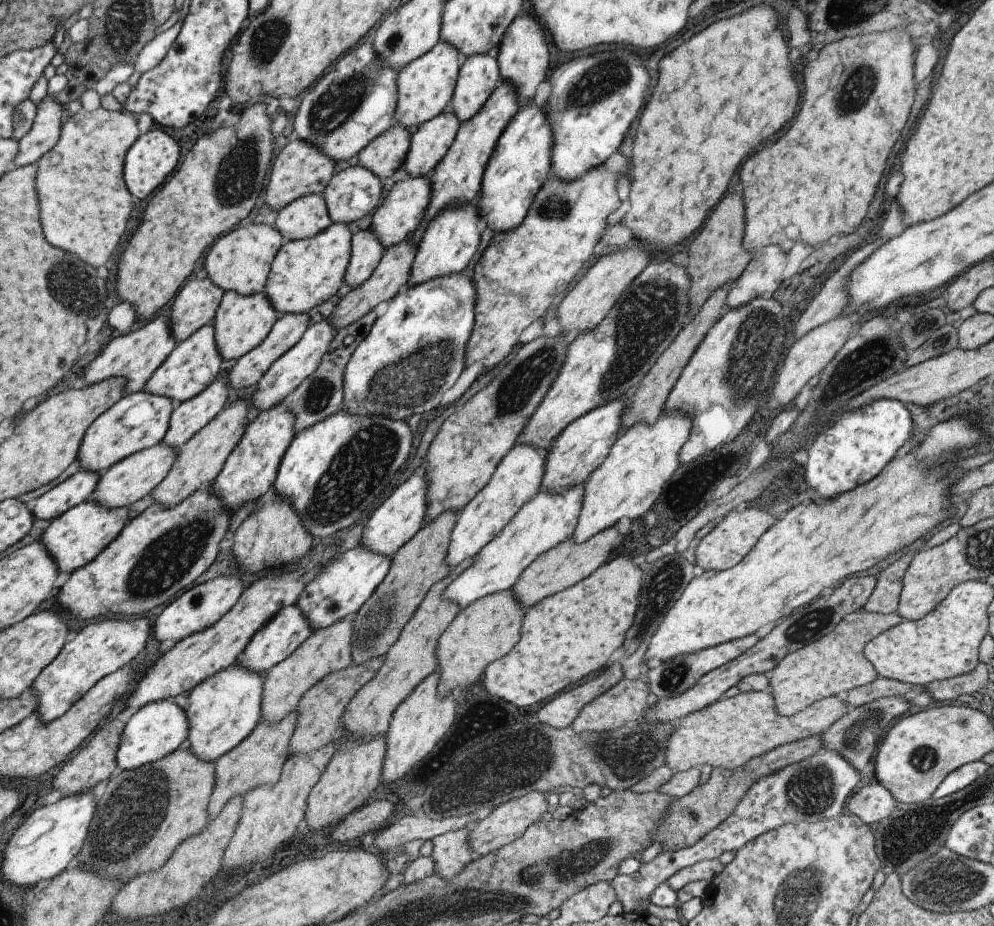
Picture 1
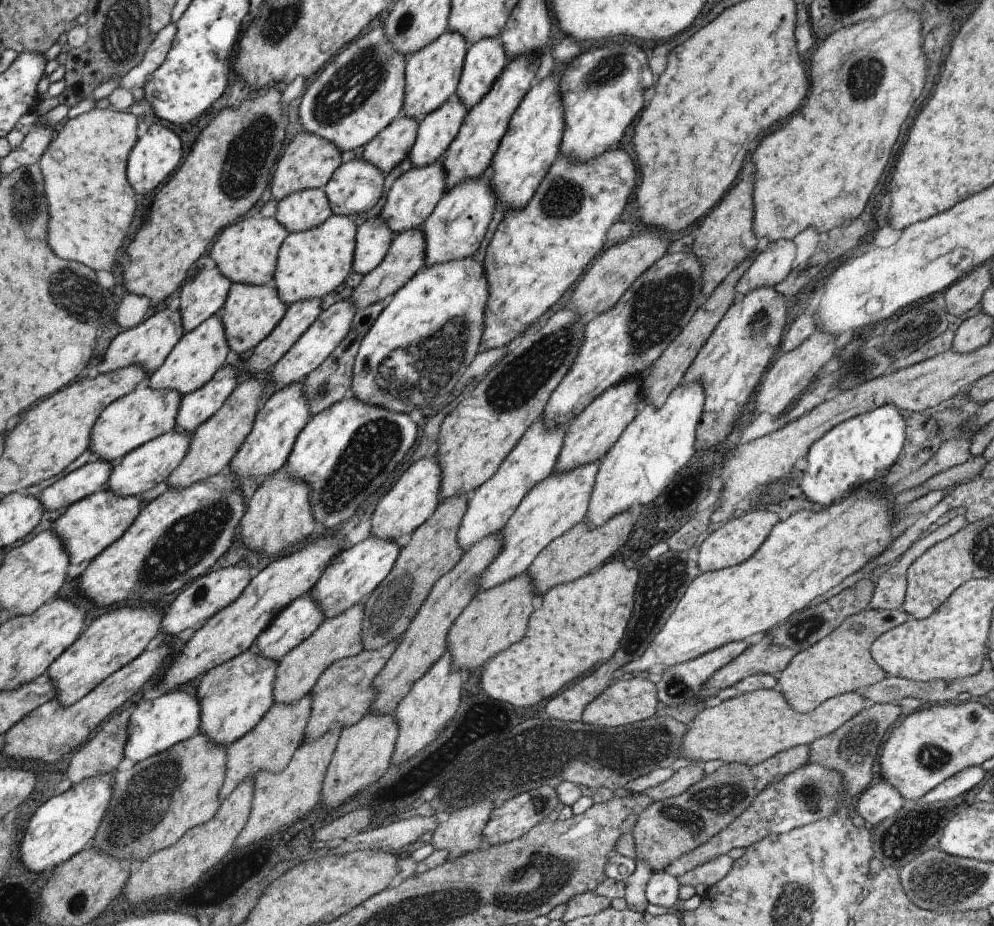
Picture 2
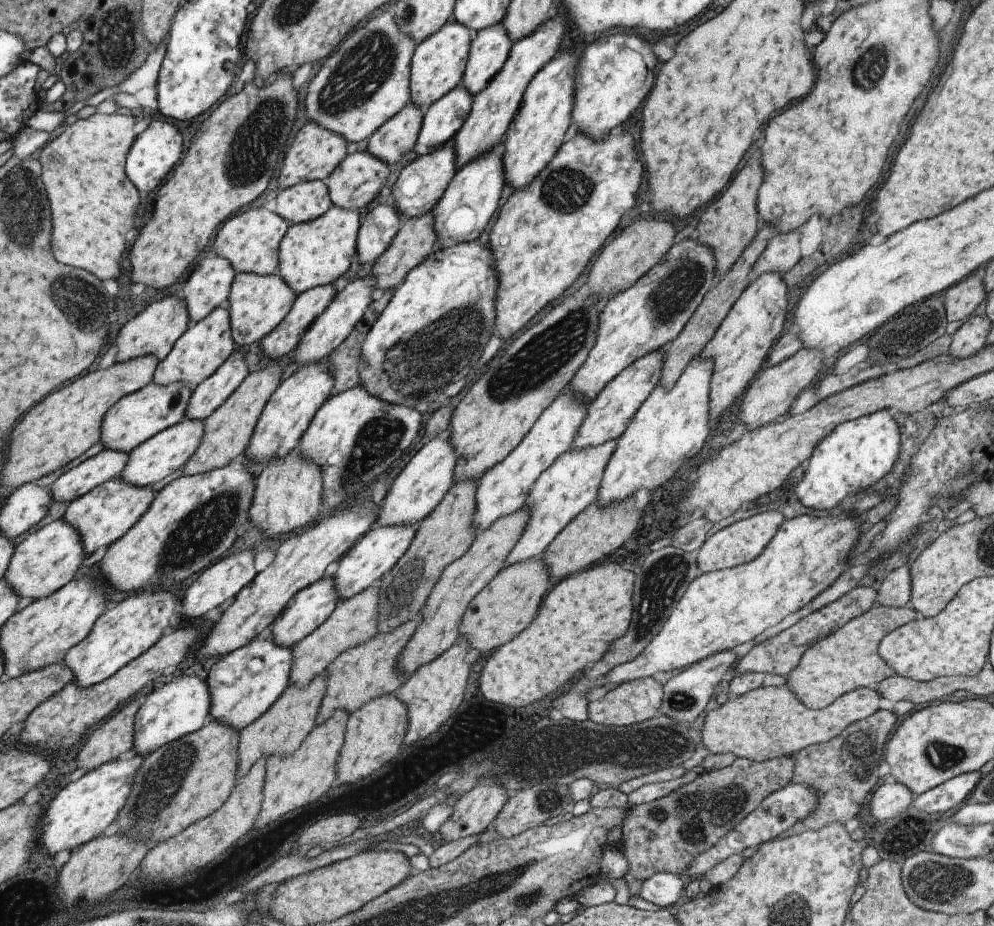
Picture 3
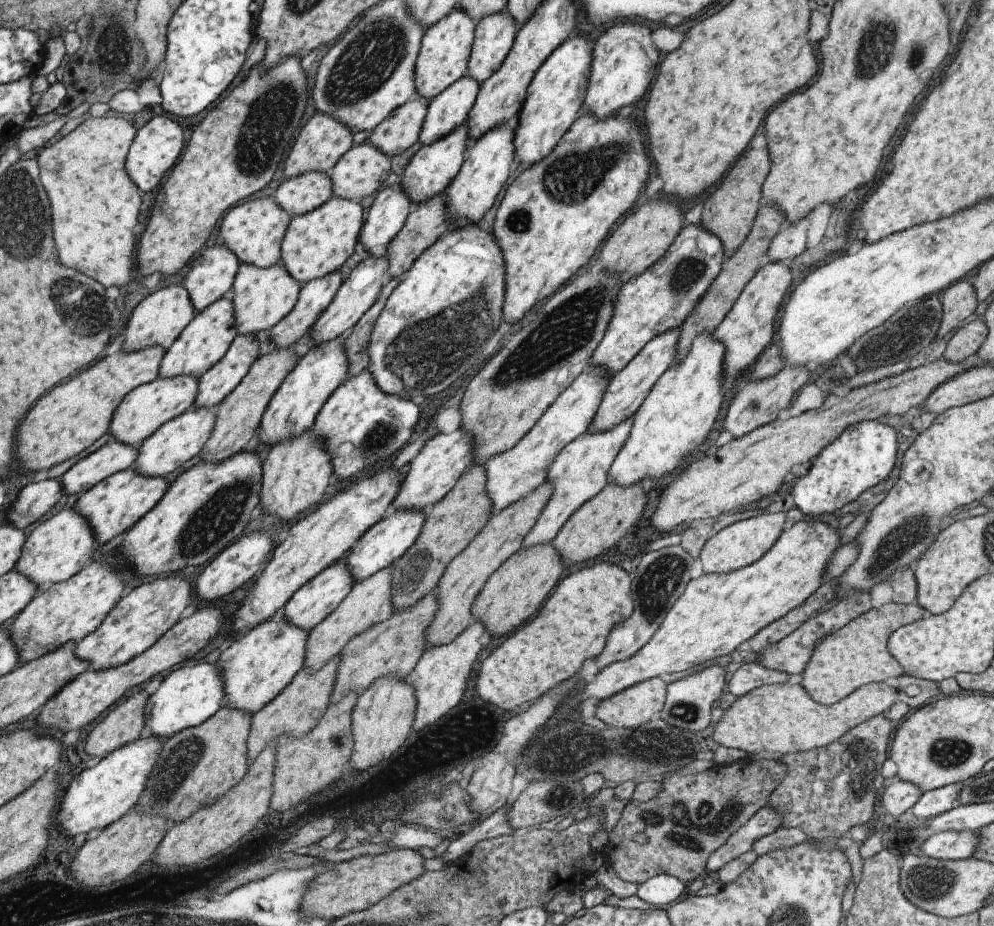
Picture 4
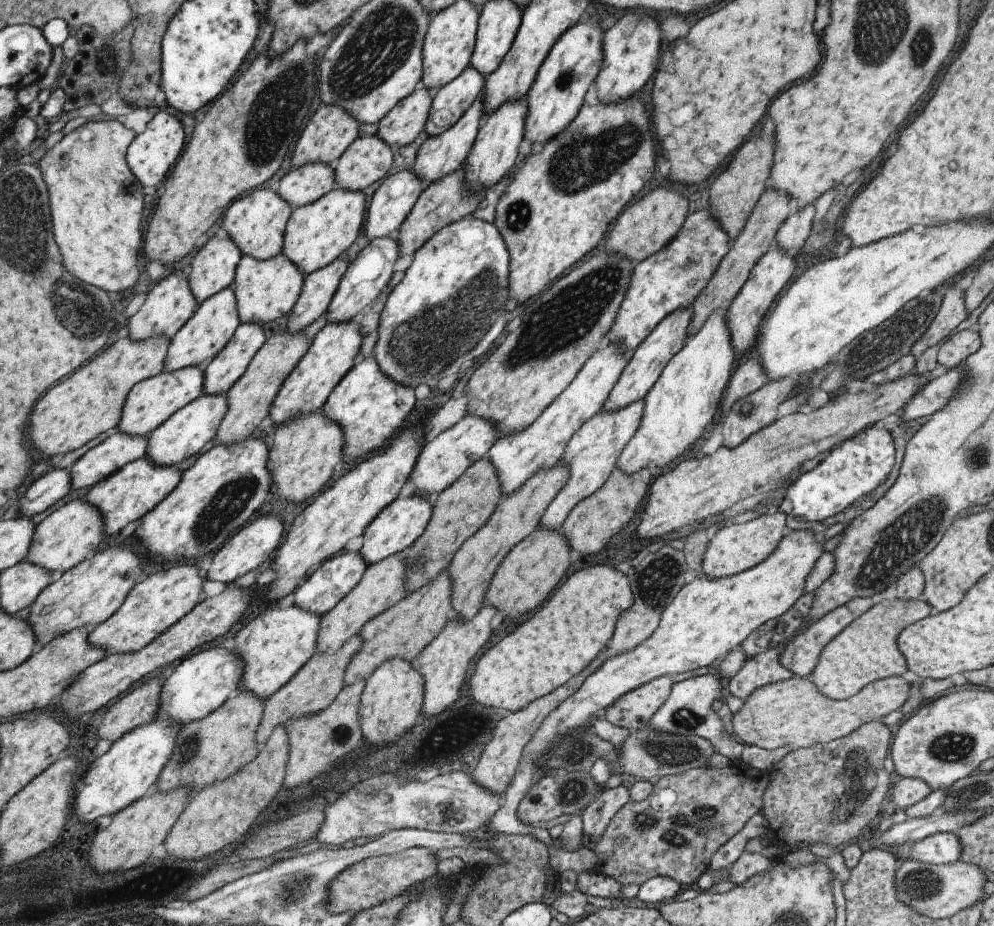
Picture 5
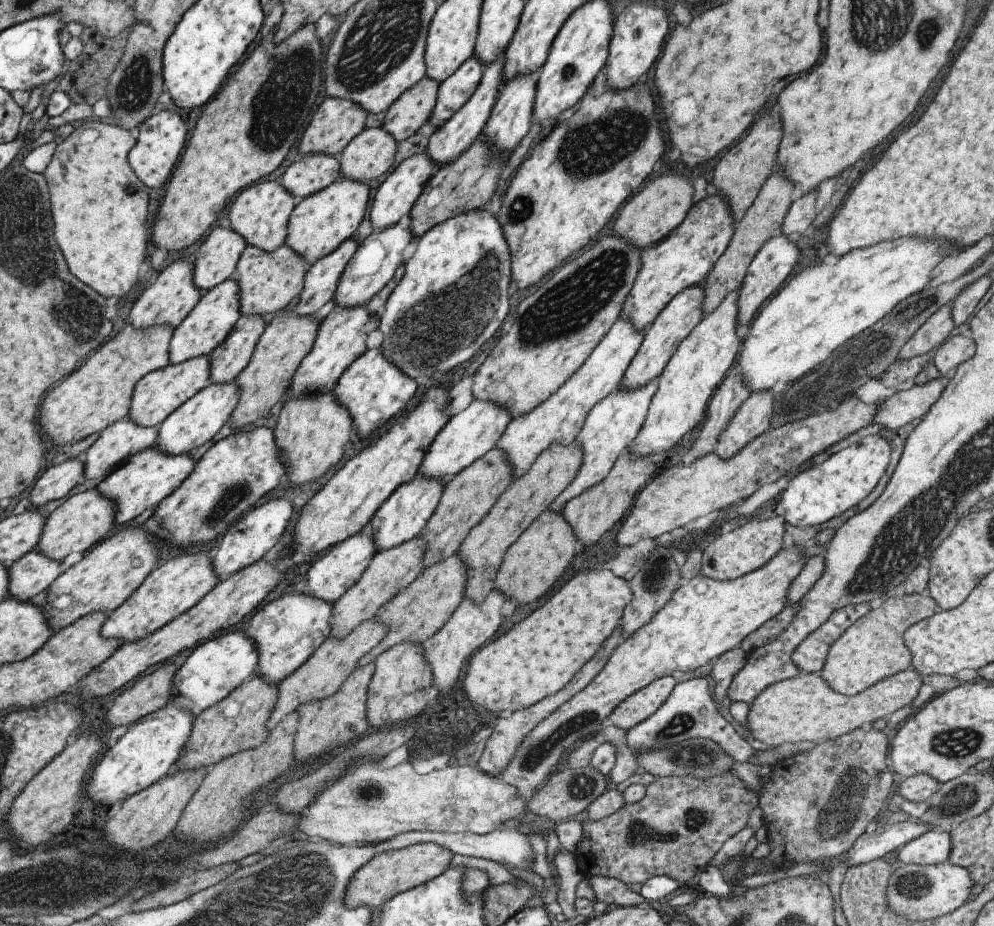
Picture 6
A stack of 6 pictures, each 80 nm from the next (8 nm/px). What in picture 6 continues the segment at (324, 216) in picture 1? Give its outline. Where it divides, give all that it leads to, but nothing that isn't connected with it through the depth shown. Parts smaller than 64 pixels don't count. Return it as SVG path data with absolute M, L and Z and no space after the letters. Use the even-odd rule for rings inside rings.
M304 155L281 174L281 186L295 200L308 197L340 177L338 159L329 155Z

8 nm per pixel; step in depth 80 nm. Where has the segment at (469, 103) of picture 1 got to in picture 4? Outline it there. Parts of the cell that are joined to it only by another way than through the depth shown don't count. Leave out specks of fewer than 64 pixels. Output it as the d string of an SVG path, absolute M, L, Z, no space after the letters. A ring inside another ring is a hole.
M505 10L477 22L465 76L474 79L478 85L486 81L507 56L516 30L512 18Z

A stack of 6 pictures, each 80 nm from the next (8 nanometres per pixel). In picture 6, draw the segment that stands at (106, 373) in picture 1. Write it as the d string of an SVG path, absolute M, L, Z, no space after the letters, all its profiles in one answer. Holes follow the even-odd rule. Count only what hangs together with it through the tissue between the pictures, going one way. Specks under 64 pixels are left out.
M184 258L164 265L163 270L155 278L155 282L131 306L129 322L133 328L149 328L155 324L167 324L173 329L177 327L177 324L195 307L202 295L202 292L193 286L192 266L192 258Z

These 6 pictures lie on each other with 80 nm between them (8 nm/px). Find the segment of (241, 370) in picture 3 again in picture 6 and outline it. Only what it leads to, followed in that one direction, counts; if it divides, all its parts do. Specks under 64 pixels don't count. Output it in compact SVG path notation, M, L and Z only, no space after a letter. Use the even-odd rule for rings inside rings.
M241 314L219 346L209 352L209 383L233 382L247 366L261 332L266 328L262 316Z

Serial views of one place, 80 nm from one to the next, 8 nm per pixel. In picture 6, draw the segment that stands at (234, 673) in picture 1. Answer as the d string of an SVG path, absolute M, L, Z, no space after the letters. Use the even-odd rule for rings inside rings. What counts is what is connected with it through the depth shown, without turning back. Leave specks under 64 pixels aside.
M282 594L277 599L265 604L257 610L244 628L243 634L253 640L257 650L257 666L255 675L267 684L275 686L296 670L311 654L321 646L321 642L331 632L331 602L323 602L309 594Z

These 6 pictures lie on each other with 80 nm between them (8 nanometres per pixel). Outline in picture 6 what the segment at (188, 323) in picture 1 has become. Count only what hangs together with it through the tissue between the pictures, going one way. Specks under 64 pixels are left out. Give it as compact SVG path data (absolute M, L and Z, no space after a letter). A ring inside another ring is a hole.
M224 225L208 233L192 258L192 283L202 294L233 278L235 265L246 245L238 234Z

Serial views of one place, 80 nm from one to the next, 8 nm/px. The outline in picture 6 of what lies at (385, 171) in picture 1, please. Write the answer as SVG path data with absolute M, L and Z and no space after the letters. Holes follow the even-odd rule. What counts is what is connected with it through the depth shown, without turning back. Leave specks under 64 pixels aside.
M427 76L418 80L389 105L380 127L395 142L415 134L419 126L430 117L438 84Z

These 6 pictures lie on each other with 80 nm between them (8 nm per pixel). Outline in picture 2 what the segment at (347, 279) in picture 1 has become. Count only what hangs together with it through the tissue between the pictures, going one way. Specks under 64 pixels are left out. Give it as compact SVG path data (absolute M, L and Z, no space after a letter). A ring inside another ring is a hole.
M380 214L374 218L369 218L364 223L360 224L356 228L354 249L352 254L351 268L357 274L370 273L381 259L384 257L389 243L392 241L393 233L389 230L389 227L380 219Z

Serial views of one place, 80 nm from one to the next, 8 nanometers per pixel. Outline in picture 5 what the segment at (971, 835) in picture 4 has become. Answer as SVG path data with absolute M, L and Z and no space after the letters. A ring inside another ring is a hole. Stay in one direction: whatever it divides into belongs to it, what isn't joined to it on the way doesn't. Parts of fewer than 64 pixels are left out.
M935 833L913 843L909 858L938 865L957 861L961 853L962 846L955 833Z

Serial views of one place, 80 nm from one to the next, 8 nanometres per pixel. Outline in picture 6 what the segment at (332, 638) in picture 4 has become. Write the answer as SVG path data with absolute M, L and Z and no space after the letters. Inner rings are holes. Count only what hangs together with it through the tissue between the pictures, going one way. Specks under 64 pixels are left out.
M415 536L399 546L393 546L389 550L381 550L373 555L367 568L359 577L359 580L334 602L331 608L331 620L329 620L329 636L331 638L343 638L351 634L351 630L362 622L371 620L376 610L401 592L422 570L421 559L423 558L425 544L421 538Z

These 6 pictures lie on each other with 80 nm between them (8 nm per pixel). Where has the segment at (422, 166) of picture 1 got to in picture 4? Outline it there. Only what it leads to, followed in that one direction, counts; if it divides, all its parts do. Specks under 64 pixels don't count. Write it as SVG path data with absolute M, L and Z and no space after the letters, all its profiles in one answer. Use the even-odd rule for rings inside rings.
M463 76L427 102L422 129L418 134L418 141L423 147L433 144L466 122L478 86L474 79Z

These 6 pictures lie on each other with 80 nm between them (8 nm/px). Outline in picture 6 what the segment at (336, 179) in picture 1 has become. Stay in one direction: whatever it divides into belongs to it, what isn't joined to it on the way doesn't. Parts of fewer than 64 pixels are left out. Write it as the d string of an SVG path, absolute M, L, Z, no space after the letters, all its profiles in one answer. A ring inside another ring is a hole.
M380 126L364 128L337 156L343 179L371 182L393 164L396 143Z

